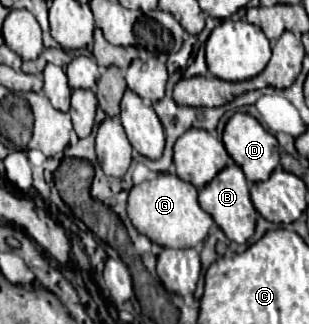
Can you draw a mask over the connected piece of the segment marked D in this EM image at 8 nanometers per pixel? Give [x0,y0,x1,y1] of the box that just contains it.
[223,113,279,183]

